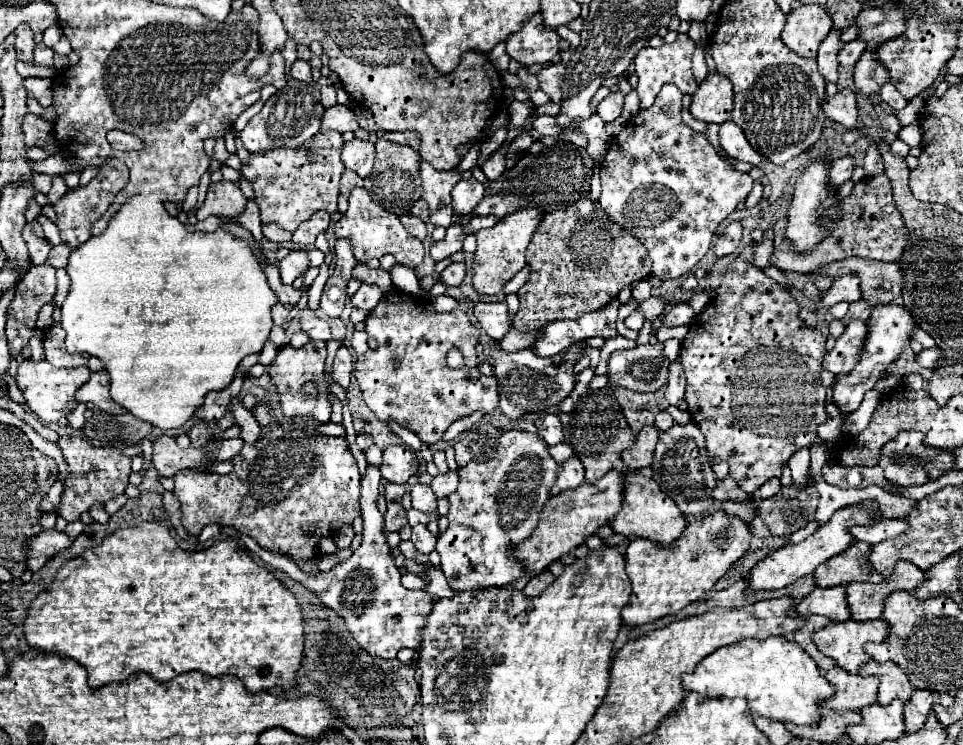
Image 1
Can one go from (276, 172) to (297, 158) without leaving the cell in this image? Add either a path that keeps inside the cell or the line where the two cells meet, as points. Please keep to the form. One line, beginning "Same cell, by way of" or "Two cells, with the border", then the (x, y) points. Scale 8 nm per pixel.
Same cell, by way of (285, 166)

